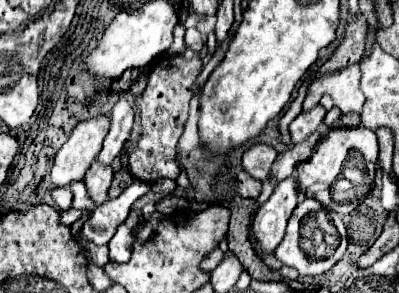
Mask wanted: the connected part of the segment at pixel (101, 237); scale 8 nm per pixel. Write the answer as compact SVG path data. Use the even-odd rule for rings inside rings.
M134 180L118 198L108 200L106 204L98 206L92 214L90 220L84 222L82 226L82 234L86 236L86 240L90 240L92 244L108 244L110 238L114 236L116 228L126 220L132 204L144 196L150 190L150 186L142 180Z

